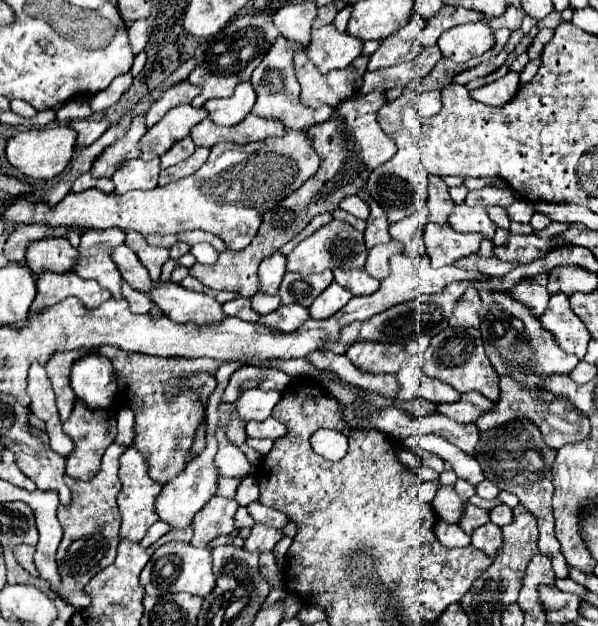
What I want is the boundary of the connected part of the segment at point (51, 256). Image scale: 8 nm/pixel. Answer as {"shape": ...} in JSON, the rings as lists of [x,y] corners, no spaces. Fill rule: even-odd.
{"shape":[[[42,238],[40,242],[34,242],[26,250],[26,264],[32,272],[40,274],[46,270],[52,272],[70,272],[78,260],[78,250],[68,242],[68,238]]]}

